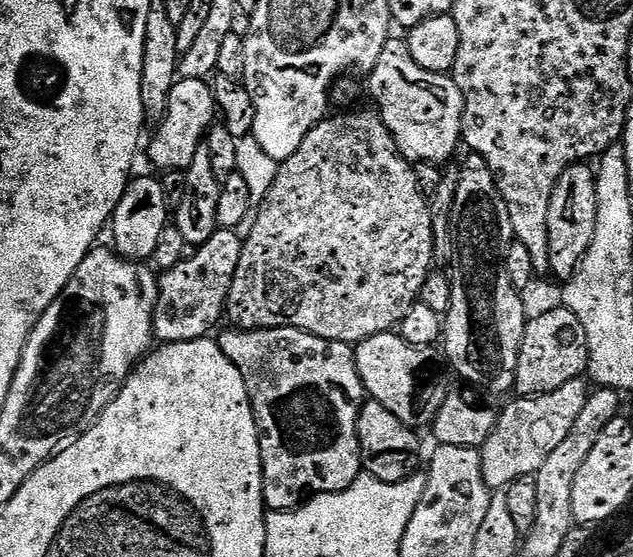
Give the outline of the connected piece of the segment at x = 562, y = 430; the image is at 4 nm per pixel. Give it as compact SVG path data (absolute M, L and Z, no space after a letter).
M581 377L574 381L566 381L562 389L554 389L554 393L542 393L541 395L526 395L513 398L513 403L508 403L496 417L496 428L490 437L478 449L480 453L480 465L482 467L482 477L490 489L508 489L511 483L516 483L519 479L535 476L536 470L544 464L546 457L566 441L570 429L574 429L574 421L578 421L578 413L582 413L590 394L590 383L587 378Z

